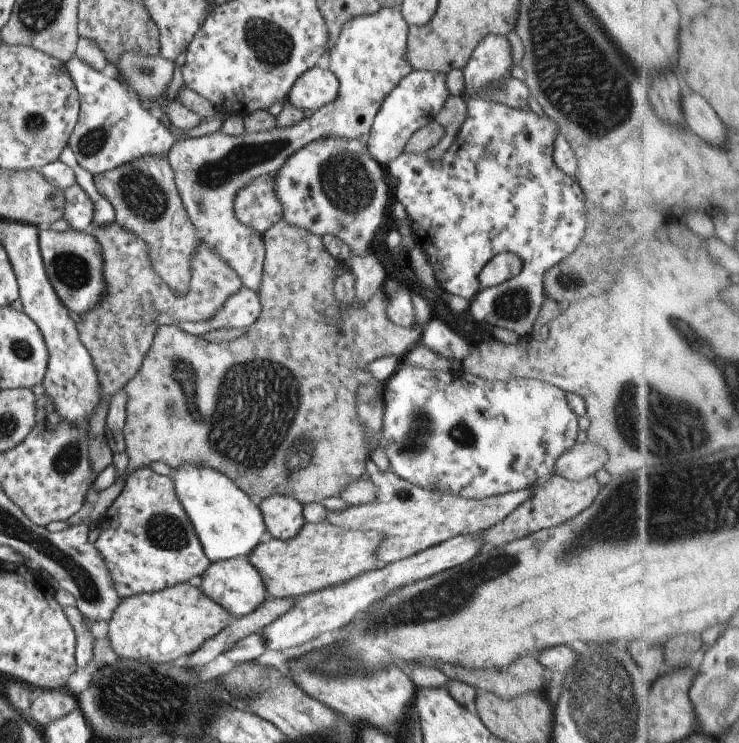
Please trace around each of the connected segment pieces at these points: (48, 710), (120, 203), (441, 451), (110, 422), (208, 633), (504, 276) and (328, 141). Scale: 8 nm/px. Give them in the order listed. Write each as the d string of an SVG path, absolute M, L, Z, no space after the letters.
M35 689L31 699L32 718L44 727L70 714L79 702L70 691L62 689Z
M146 155L140 158L135 158L133 161L130 161L129 164L121 164L116 168L111 168L110 170L105 170L100 174L93 176L93 181L96 187L96 190L101 194L104 195L105 199L110 201L110 204L114 207L115 210L115 221L121 226L124 227L126 230L133 232L136 236L143 238L143 241L146 241L149 244L149 255L152 261L153 269L160 275L160 278L164 279L164 282L168 283L168 286L177 294L183 295L189 291L189 282L191 279L191 268L190 268L190 259L191 256L195 253L197 246L199 245L200 238L198 238L197 230L195 226L192 224L186 209L184 208L182 199L180 198L175 178L174 178L174 171L171 167L171 164L168 162L167 156L163 157L160 155L157 157L156 155Z
M406 363L387 380L383 394L384 416L382 428L379 432L379 447L384 450L390 462L390 470L394 471L400 478L415 484L416 486L431 490L458 495L467 499L483 499L494 495L501 495L512 491L521 491L531 488L554 472L556 459L563 452L576 444L579 431L578 416L568 406L567 395L561 388L553 384L539 381L538 379L523 379L514 377L504 381L485 379L472 375L467 371L444 372L430 370Z
M122 388L111 396L111 402L106 414L105 436L113 454L127 452L123 437L127 405L127 396L123 392L124 389Z
M176 583L153 593L123 598L107 622L109 639L118 658L140 663L166 664L191 655L205 640L215 637L233 616L198 587Z
M500 253L493 256L480 271L479 281L482 288L501 285L522 270L521 258L514 253Z
M326 137L301 146L273 174L274 194L280 203L283 219L288 224L311 231L318 236L334 235L348 245L352 256L370 254L372 242L390 213L392 200L384 183L385 166L368 150L365 138Z

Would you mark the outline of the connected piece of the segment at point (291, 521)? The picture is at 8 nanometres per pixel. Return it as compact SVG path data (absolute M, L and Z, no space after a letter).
M275 494L258 503L268 537L286 540L296 536L306 523L303 504L294 497Z

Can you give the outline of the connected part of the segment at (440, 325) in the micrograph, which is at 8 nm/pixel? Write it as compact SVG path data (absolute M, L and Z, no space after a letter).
M435 312L428 325L422 330L421 342L446 358L463 360L464 357L468 357L474 345L466 341L438 315Z

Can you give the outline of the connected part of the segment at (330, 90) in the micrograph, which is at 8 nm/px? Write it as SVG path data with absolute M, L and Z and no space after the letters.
M324 64L304 71L292 85L287 102L300 110L318 110L332 102L339 91L336 75Z

